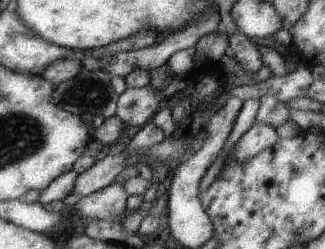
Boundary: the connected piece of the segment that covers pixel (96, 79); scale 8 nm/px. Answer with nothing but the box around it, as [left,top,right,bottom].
[53,69,119,117]

